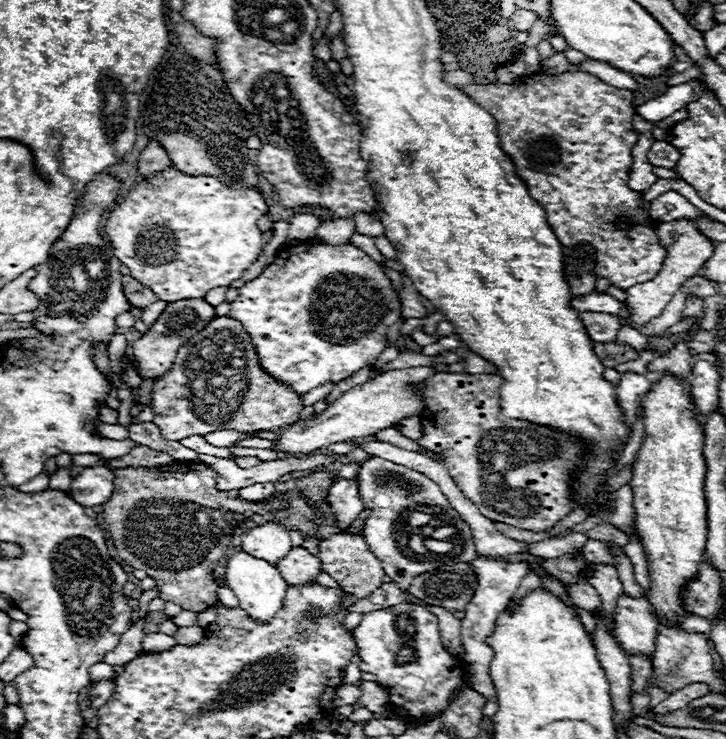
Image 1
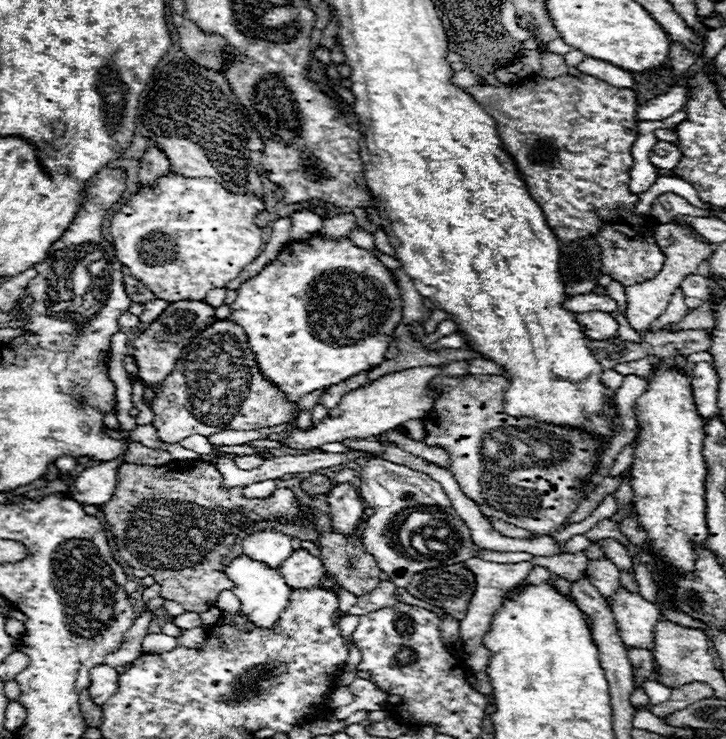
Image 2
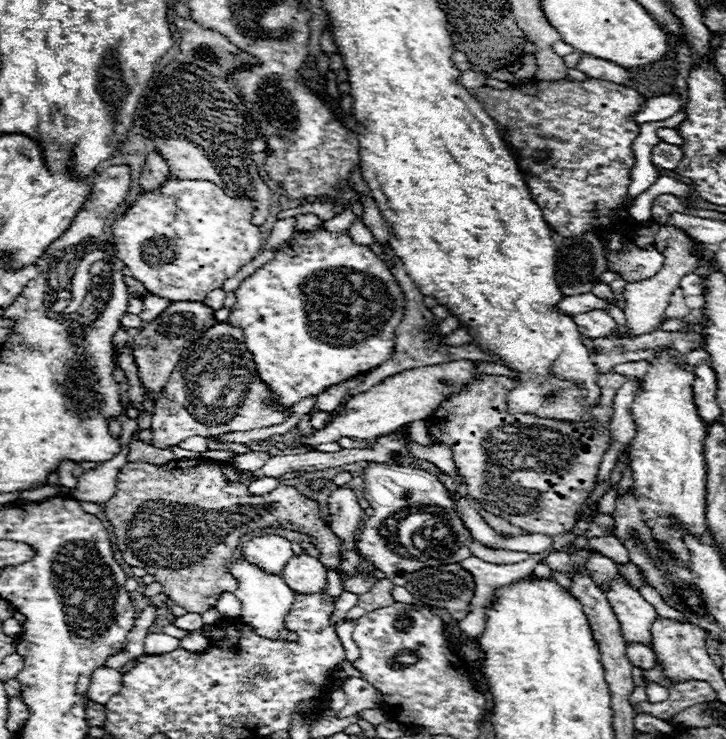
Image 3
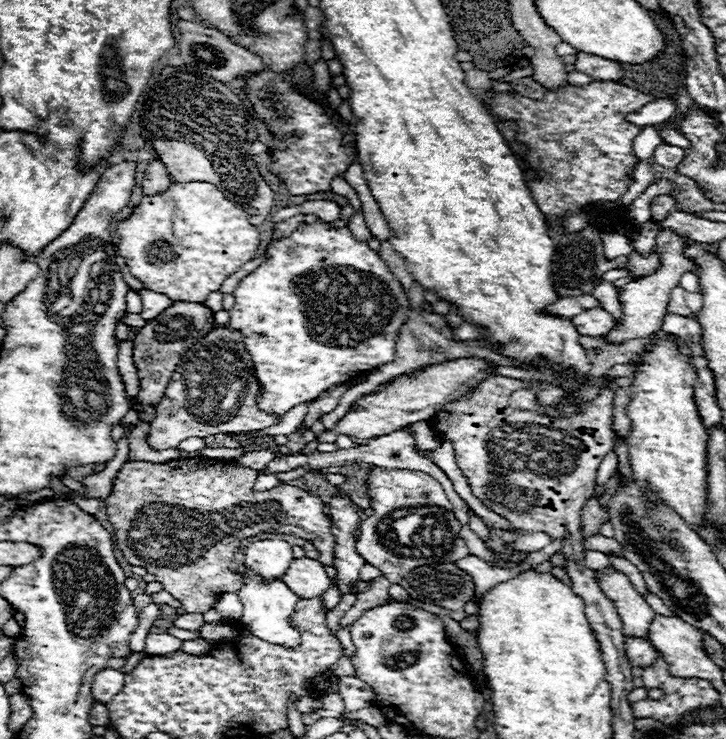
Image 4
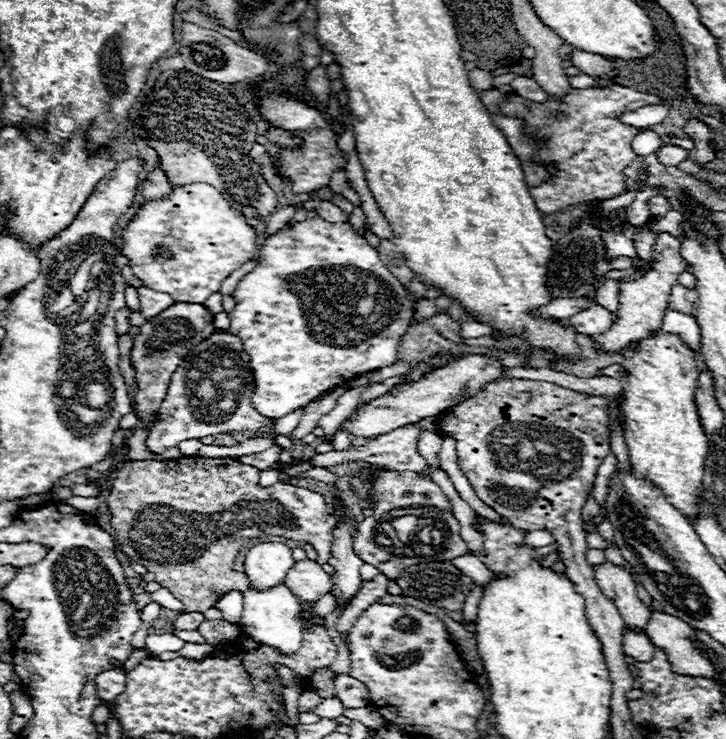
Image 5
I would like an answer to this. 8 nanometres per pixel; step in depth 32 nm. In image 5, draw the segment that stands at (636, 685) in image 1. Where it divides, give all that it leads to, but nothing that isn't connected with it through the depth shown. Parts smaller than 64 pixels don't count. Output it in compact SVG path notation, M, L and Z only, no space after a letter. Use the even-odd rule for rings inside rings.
M624 630L624 652L634 658L634 660L650 660L652 652L654 652L654 644L650 642L650 638L644 632L636 632L636 630Z

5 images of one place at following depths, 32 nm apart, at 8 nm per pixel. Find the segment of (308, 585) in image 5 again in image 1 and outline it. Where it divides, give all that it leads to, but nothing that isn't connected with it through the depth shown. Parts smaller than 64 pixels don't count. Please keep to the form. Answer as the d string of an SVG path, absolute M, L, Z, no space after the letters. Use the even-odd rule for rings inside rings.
M292 548L292 552L284 560L280 560L276 568L288 584L306 586L306 584L316 584L316 578L322 572L320 566L322 562L316 556L312 556L306 548Z

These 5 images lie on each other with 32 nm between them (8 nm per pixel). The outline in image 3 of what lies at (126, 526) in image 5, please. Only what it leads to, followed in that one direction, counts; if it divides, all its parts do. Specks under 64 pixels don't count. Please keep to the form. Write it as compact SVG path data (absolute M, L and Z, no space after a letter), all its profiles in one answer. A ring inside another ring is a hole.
M204 458L172 460L160 466L146 462L126 462L118 472L114 496L104 504L104 512L108 522L112 524L116 546L122 552L122 558L130 566L140 566L148 574L156 576L156 582L162 584L162 592L168 594L174 602L180 602L186 612L202 614L216 604L222 592L234 592L238 588L238 580L228 572L230 558L238 548L242 536L256 534L266 528L288 528L314 538L314 544L320 550L320 562L326 568L338 572L340 540L322 520L316 500L306 498L292 486L278 486L268 494L252 496L248 494L248 486L248 480L242 480L240 484L228 484L224 472L220 470L220 464Z

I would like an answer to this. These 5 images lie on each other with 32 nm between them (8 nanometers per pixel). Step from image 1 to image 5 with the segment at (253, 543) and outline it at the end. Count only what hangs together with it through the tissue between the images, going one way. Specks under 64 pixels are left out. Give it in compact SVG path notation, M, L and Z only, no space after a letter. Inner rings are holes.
M264 542L246 552L244 566L252 588L268 590L282 584L284 576L294 566L292 550L286 544Z

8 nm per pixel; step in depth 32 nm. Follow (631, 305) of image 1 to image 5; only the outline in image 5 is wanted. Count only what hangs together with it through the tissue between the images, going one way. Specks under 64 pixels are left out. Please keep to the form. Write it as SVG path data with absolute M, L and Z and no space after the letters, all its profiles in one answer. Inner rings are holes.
M668 234L656 238L656 242L652 246L652 256L654 256L656 262L654 262L650 272L644 272L636 280L624 282L620 286L618 310L614 314L614 322L612 322L610 330L606 330L604 334L592 336L598 350L602 350L602 352L620 352L632 340L640 340L640 338L648 336L648 332L652 328L660 328L664 310L668 306L670 288L678 282L680 274L684 270L688 270L688 264L680 256L680 238L674 238L674 236L668 236Z

